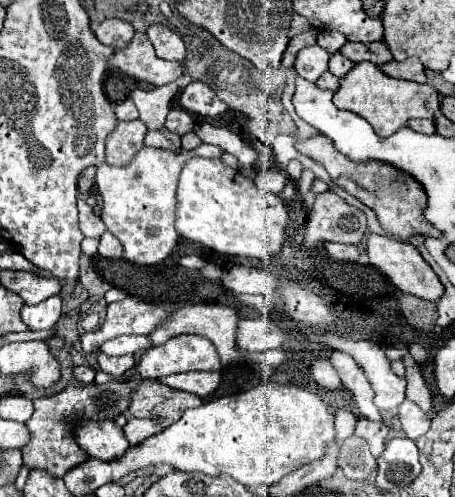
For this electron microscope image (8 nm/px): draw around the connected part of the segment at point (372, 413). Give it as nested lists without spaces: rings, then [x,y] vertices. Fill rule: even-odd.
[[[333,352],[331,362],[333,362],[335,370],[339,372],[343,386],[353,392],[359,414],[363,414],[371,420],[383,420],[381,412],[373,404],[373,390],[369,386],[369,380],[365,378],[363,370],[359,370],[357,362],[349,354],[343,354],[343,352]]]

